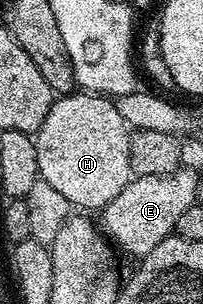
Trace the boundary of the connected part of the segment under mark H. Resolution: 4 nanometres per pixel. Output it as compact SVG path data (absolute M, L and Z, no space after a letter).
M86 90L60 95L33 136L39 179L54 186L76 209L101 210L133 178L129 166L131 133L114 99Z

